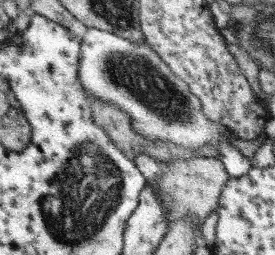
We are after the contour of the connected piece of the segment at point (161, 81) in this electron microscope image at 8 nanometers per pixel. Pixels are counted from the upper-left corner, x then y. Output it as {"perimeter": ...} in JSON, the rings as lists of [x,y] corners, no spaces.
{"perimeter":[[[90,28],[83,36],[80,61],[78,73],[89,99],[110,103],[128,112],[141,136],[147,136],[151,141],[159,139],[159,143],[168,141],[188,151],[197,151],[204,143],[211,143],[216,146],[217,156],[224,162],[231,178],[244,177],[256,167],[253,160],[224,138],[226,134],[236,136],[234,131],[205,116],[201,100],[190,91],[189,83],[178,78],[148,42],[138,44],[113,31]]]}

